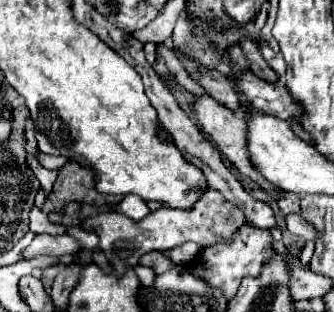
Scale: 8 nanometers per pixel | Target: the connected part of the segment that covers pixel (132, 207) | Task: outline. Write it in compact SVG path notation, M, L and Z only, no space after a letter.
M135 194L127 195L119 204L111 207L111 211L125 214L135 221L142 220L150 213L147 203Z

